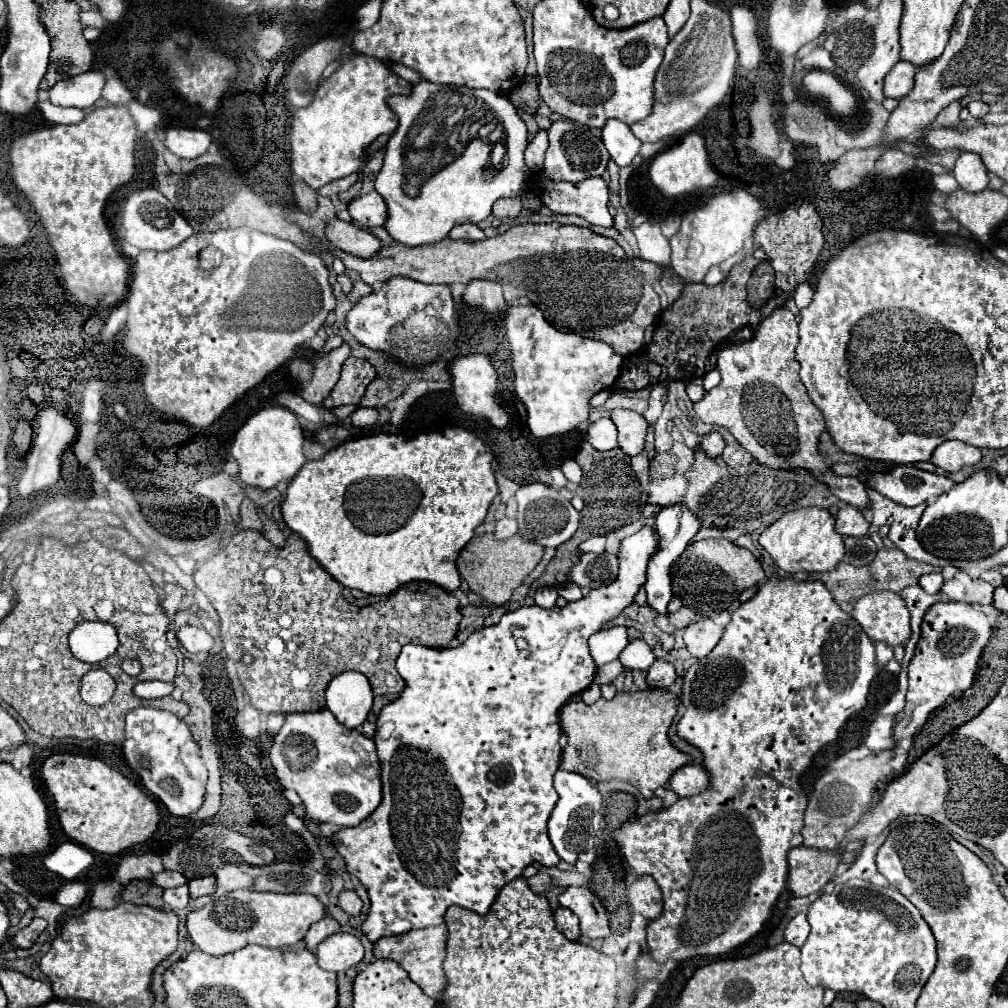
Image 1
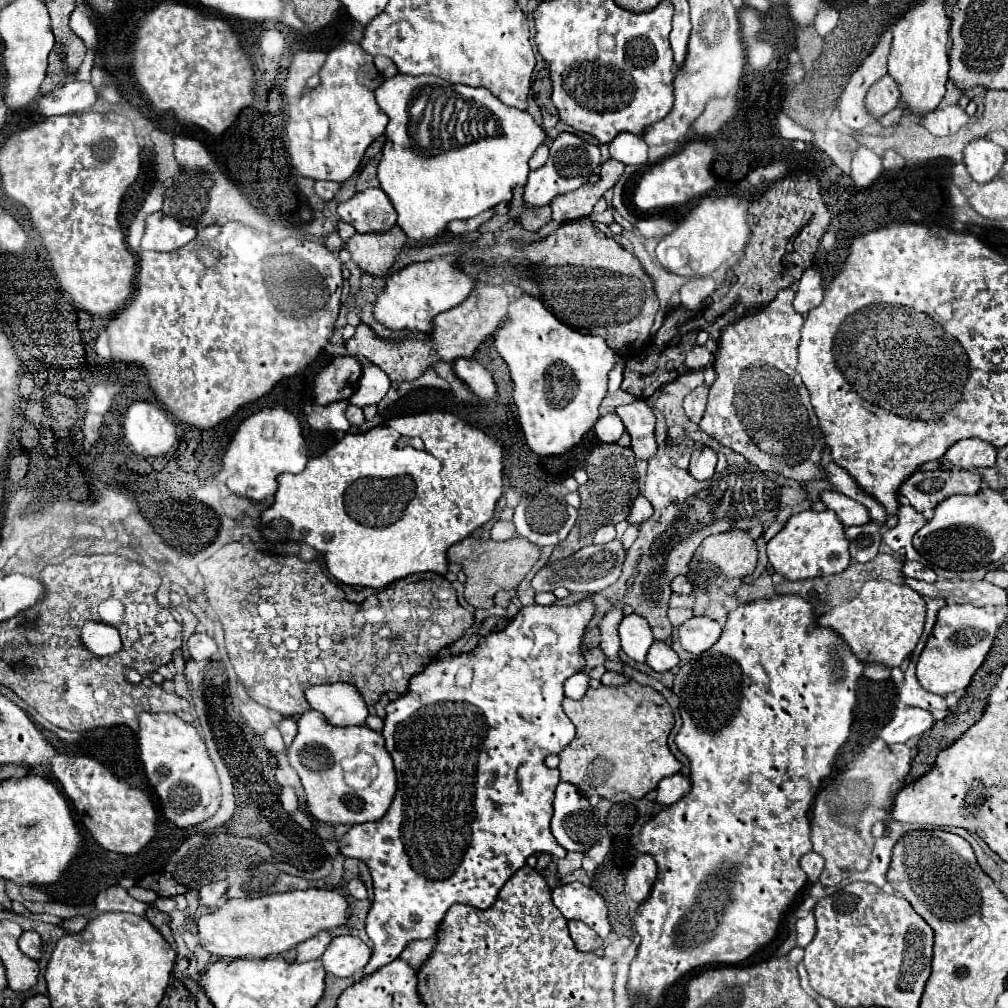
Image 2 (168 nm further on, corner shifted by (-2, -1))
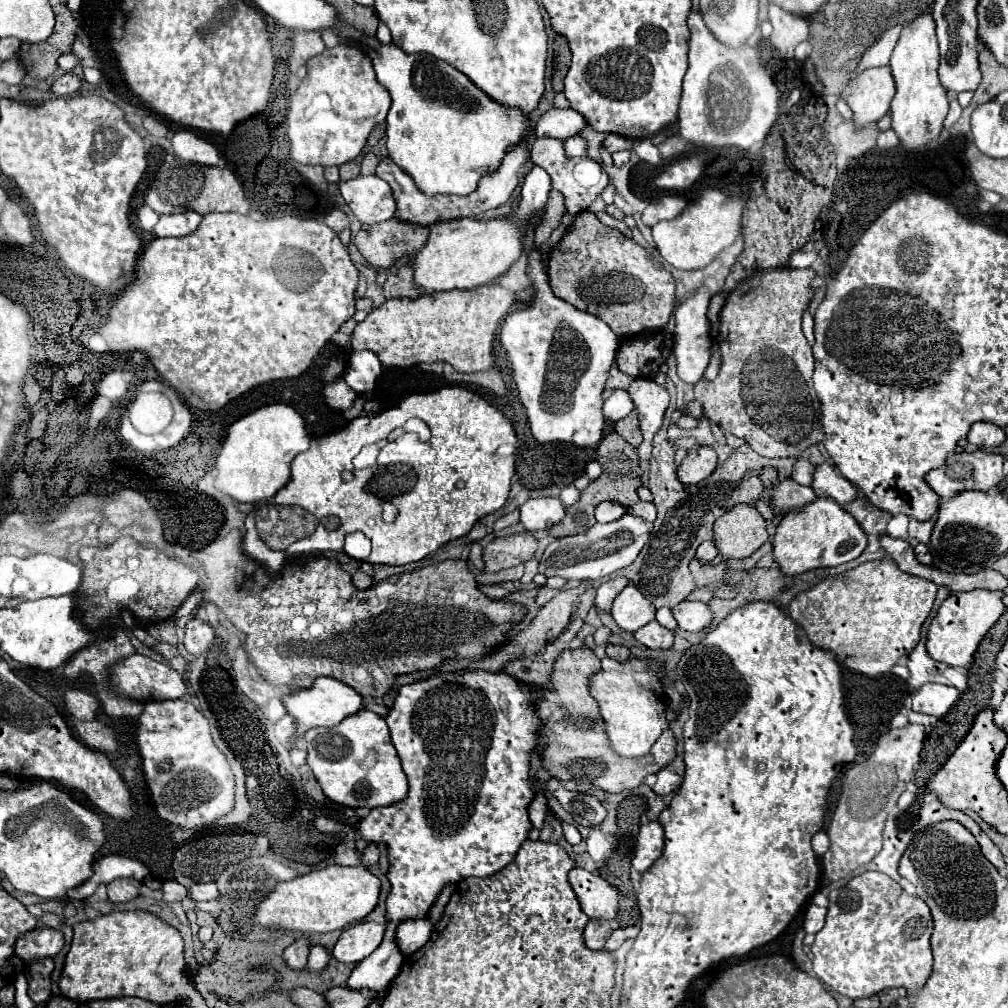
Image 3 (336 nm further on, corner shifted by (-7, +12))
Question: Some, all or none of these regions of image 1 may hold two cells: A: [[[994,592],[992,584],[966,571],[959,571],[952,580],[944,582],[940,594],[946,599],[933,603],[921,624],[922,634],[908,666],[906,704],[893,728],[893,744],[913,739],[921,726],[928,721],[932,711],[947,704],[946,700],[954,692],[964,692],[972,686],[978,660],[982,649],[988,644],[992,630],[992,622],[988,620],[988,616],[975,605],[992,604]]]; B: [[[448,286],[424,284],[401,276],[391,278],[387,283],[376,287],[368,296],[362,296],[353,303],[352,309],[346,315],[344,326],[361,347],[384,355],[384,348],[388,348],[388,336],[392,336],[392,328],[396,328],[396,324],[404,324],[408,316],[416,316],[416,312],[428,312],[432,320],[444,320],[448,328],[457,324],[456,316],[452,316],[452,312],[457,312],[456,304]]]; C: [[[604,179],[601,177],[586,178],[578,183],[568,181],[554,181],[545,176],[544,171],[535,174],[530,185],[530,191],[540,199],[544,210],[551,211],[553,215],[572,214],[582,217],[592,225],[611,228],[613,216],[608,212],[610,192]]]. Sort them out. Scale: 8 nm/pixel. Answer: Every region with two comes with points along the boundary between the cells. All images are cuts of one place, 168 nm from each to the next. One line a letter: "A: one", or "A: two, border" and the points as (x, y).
A: two, border (945, 599), (964, 601), (974, 605)
B: one
C: one

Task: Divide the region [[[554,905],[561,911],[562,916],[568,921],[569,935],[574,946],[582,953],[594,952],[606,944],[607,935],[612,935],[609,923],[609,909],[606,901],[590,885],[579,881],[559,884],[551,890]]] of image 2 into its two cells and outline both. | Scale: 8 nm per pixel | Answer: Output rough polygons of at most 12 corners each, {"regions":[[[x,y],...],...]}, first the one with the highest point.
{"regions":[[[559,884],[551,897],[567,921],[612,935],[607,903],[590,885]],[[568,921],[574,946],[582,953],[607,942],[580,921]]]}

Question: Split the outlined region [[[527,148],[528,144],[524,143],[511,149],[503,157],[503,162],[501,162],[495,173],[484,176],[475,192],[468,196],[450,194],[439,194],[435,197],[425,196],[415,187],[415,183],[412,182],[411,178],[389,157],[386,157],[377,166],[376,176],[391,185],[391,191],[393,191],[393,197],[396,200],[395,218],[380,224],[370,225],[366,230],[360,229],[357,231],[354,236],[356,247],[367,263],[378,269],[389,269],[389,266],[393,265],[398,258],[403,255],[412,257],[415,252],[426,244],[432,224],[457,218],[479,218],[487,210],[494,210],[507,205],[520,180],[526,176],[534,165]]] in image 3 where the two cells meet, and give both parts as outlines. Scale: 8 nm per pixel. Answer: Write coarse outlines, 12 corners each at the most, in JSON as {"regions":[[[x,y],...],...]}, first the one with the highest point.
{"regions":[[[524,143],[468,196],[419,192],[389,157],[376,168],[395,218],[432,226],[507,205],[534,165]],[[391,218],[355,233],[367,263],[412,257],[430,227]]]}

